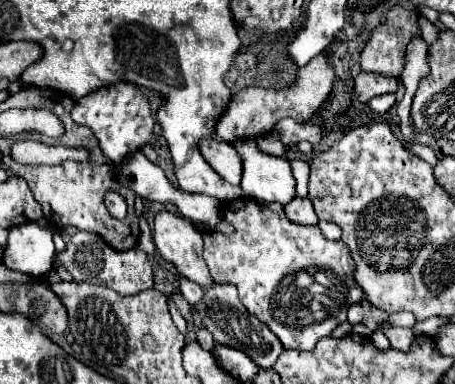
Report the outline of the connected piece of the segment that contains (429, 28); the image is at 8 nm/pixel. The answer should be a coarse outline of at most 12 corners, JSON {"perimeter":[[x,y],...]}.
{"perimeter":[[419,17],[421,37],[433,43],[437,27],[425,17]]}

